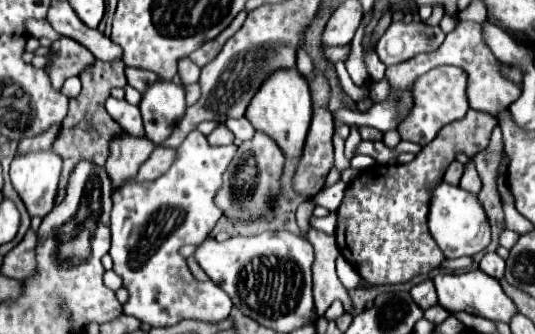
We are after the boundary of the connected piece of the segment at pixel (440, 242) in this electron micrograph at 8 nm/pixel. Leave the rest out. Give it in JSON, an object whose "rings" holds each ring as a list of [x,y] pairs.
{"rings":[[[441,182],[433,192],[429,208],[429,232],[445,258],[473,256],[477,252],[483,252],[491,242],[491,226],[479,198],[447,182]]]}

